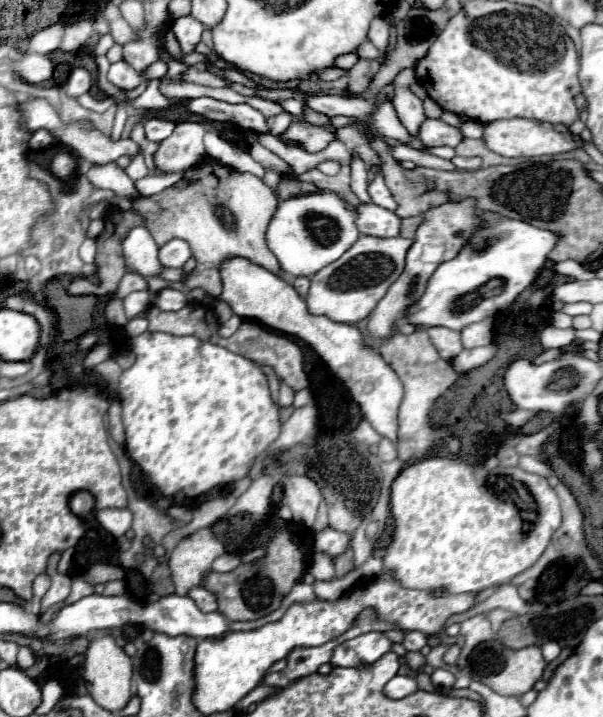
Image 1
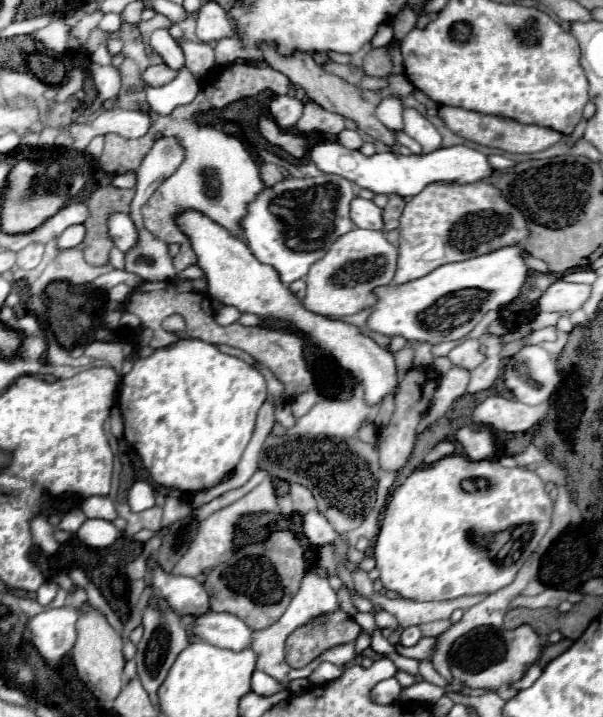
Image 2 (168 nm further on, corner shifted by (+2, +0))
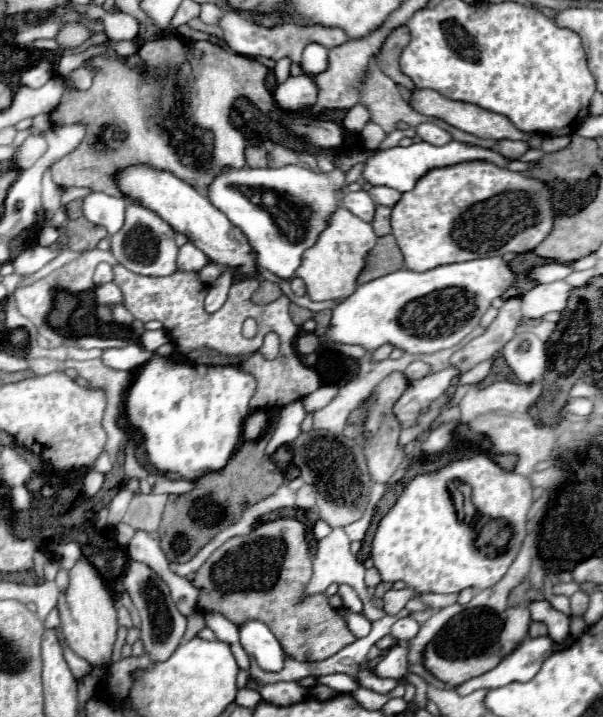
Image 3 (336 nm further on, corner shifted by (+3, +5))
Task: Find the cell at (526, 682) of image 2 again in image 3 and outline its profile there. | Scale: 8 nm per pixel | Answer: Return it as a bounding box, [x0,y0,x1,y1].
[454,637,554,695]

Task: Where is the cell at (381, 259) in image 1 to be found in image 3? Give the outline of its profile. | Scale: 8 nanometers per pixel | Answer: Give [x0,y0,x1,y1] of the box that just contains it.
[296,207,378,301]

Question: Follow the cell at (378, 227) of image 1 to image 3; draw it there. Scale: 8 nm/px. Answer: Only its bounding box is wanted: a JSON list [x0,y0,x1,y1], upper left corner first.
[342,191,376,221]

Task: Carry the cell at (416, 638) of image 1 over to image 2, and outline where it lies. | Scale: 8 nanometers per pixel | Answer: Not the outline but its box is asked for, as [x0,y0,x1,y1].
[401,626,421,646]

